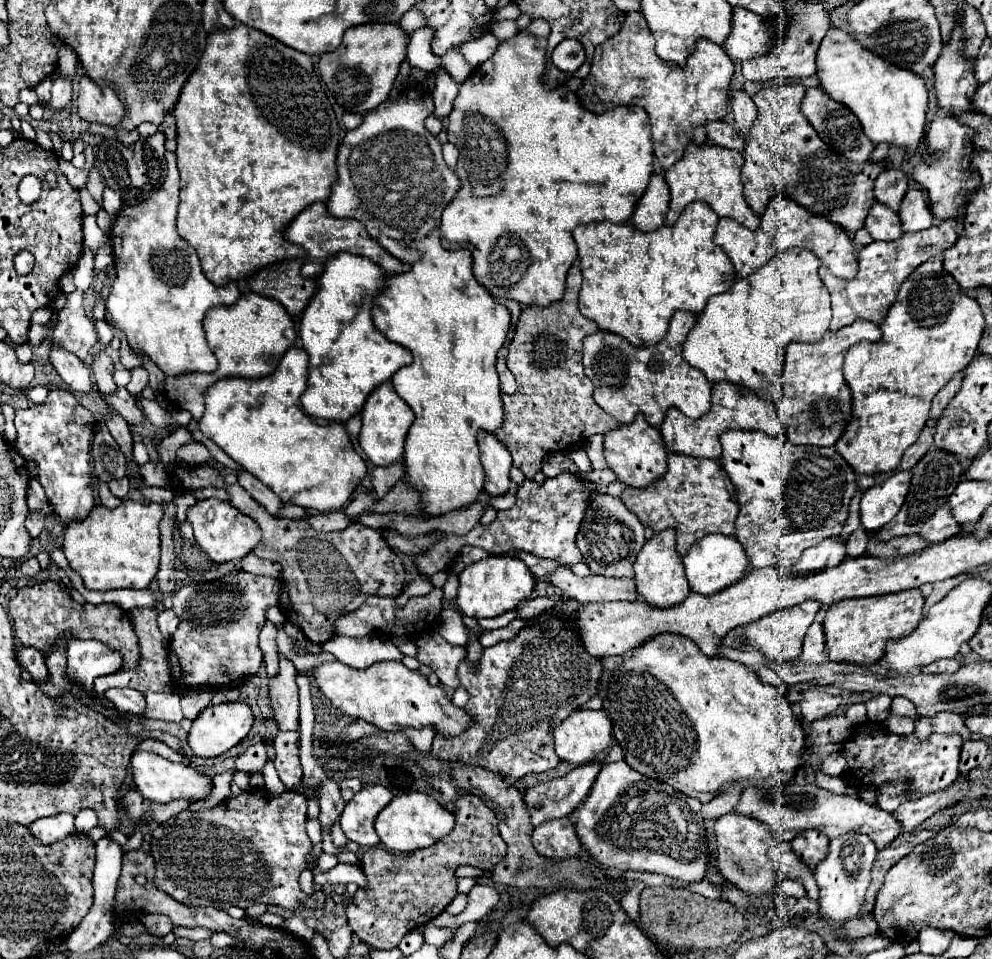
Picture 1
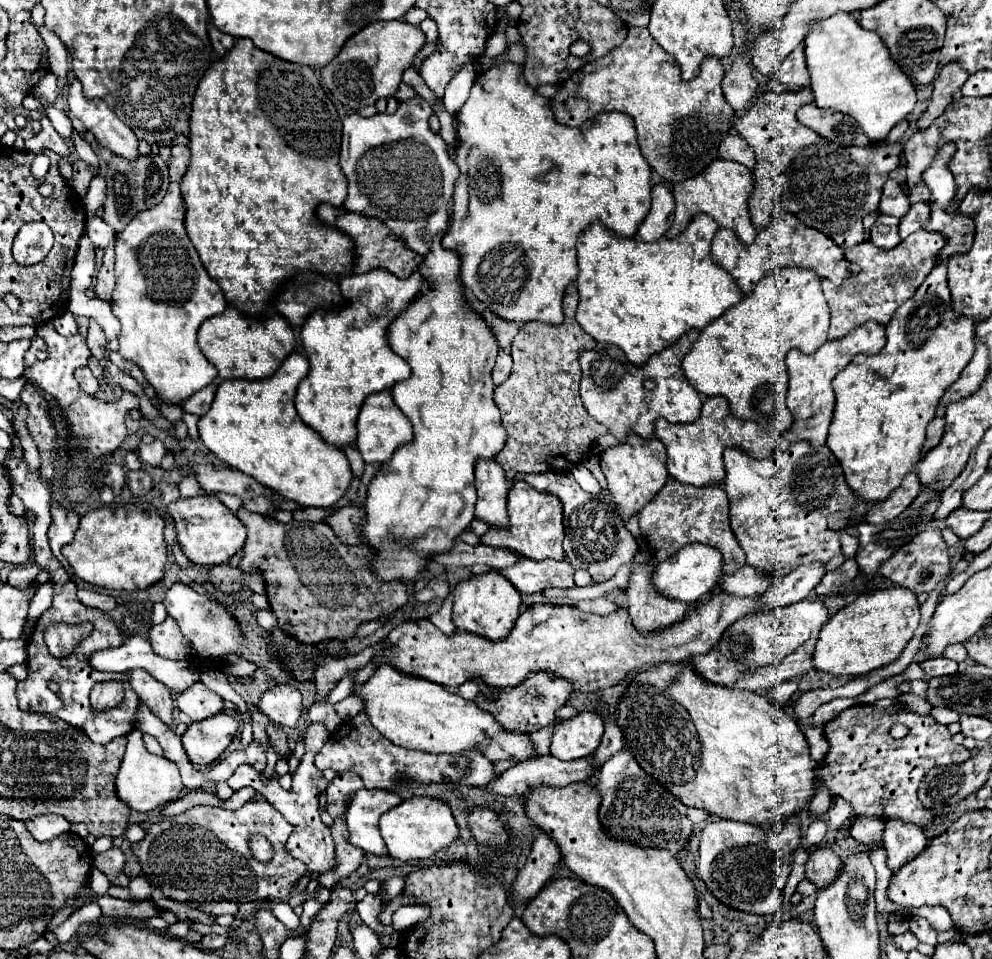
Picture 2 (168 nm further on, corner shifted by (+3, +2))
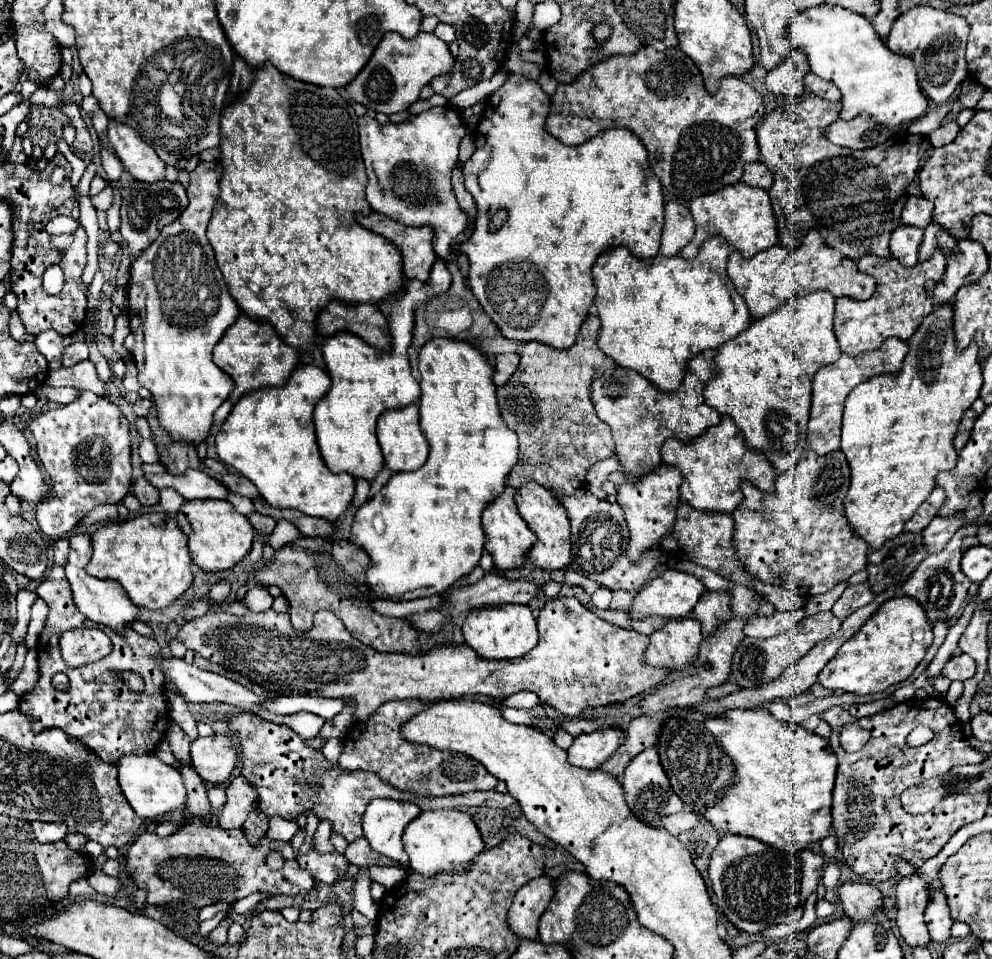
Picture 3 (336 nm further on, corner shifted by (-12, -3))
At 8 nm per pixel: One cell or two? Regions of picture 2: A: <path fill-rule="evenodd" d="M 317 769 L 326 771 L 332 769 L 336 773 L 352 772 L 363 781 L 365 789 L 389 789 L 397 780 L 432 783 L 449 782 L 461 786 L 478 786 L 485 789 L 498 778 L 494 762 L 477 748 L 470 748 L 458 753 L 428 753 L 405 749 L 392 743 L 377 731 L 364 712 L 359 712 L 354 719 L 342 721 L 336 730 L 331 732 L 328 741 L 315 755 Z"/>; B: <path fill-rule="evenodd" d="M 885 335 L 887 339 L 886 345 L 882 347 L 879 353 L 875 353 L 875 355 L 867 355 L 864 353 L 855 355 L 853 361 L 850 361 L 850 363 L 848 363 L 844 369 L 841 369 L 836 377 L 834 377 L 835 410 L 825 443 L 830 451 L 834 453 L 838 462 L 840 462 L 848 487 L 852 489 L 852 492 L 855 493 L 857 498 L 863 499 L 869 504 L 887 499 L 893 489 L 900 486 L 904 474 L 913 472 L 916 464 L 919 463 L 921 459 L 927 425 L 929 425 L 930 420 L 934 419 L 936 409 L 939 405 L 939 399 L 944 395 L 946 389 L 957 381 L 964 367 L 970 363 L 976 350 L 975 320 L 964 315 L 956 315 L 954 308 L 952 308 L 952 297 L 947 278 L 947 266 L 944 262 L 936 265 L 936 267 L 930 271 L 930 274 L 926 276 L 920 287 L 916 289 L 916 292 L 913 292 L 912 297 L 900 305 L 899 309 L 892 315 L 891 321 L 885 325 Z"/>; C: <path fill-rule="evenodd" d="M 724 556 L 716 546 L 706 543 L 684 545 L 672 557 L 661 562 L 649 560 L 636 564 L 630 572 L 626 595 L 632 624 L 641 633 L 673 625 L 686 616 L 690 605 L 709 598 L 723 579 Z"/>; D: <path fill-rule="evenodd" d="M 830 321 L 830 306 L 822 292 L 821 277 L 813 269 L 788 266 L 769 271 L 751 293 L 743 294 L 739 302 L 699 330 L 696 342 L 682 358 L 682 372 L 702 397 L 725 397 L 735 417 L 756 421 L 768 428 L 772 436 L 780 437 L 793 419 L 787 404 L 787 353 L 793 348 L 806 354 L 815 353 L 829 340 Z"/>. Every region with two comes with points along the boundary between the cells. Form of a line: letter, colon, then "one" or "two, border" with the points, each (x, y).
A: one
B: one
C: two, border (657, 562), (652, 575), (654, 586), (663, 595), (683, 600), (690, 604)
D: one

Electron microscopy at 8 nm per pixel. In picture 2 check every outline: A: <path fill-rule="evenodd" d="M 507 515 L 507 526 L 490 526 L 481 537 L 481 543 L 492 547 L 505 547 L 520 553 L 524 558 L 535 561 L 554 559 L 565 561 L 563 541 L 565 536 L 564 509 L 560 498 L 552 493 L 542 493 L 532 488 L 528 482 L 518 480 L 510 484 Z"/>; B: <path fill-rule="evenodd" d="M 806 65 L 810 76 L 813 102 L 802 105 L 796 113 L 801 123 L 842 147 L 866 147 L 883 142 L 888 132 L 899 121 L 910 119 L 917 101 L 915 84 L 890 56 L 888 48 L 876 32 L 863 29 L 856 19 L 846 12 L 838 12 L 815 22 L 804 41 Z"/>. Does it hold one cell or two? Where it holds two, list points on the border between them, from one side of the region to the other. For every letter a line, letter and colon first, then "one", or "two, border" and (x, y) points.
A: one
B: two, border (812, 102), (822, 108), (829, 108), (848, 114), (873, 142)

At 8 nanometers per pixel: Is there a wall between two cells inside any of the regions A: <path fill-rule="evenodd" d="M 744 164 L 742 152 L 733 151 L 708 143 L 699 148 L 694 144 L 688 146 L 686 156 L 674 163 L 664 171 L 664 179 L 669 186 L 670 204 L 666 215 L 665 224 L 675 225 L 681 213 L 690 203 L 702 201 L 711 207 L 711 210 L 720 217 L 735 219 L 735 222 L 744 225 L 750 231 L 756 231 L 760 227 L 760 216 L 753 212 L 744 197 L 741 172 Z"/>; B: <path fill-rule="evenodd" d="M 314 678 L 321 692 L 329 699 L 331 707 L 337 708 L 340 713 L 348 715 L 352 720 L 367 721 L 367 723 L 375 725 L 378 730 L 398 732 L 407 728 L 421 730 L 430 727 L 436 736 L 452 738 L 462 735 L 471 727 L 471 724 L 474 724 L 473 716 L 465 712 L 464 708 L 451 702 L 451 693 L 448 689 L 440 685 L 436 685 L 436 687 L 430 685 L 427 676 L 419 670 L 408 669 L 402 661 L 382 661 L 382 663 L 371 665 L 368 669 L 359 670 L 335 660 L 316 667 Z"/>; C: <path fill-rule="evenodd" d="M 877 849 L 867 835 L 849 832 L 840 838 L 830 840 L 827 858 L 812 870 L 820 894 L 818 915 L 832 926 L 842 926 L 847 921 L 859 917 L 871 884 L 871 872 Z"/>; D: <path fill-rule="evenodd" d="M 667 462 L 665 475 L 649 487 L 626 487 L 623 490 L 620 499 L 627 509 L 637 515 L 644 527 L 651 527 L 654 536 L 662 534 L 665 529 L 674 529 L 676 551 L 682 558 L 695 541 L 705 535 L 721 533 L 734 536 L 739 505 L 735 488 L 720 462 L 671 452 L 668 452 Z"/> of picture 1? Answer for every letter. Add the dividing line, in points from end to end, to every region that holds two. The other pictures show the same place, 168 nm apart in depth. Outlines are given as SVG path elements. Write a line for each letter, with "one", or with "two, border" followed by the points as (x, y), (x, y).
A: one
B: one
C: one
D: one

